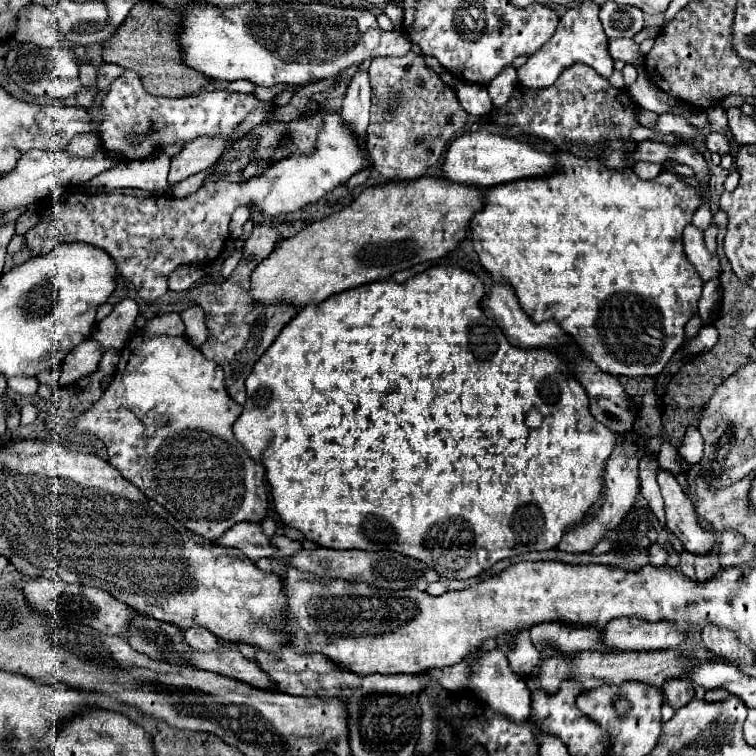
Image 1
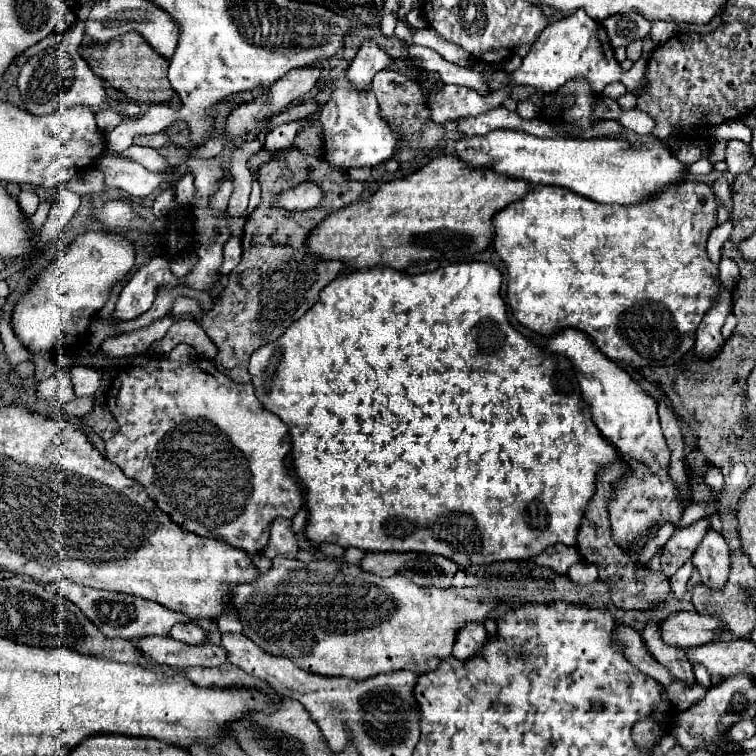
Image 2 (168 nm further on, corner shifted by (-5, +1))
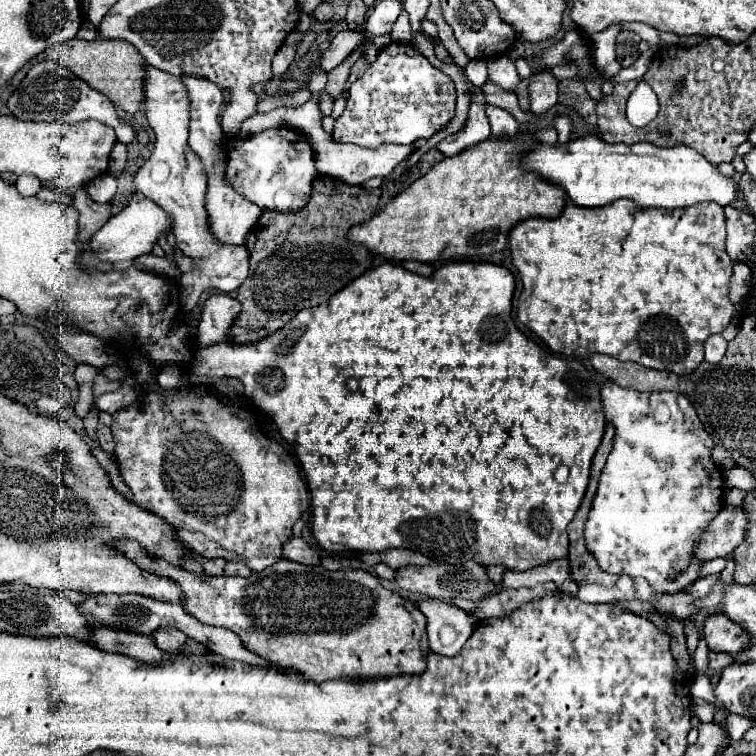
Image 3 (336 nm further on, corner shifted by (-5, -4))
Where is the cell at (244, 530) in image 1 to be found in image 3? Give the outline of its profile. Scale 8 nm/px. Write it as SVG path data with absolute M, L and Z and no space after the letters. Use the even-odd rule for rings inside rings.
M292 535L284 545L282 545L282 557L292 559L302 565L318 565L318 553L300 537Z

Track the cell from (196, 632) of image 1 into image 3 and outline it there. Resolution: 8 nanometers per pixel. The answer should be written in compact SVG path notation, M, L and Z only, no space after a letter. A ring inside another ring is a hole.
M160 627L160 631L154 633L156 645L168 653L176 653L186 641L188 637L182 631L176 631L174 627Z

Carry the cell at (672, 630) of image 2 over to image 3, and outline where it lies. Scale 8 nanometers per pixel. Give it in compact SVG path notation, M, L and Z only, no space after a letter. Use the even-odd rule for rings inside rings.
M716 613L704 621L704 641L710 651L736 655L736 651L742 651L750 643L750 635L724 613Z

